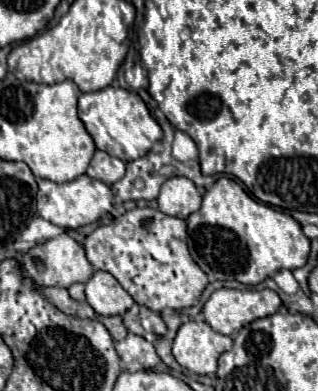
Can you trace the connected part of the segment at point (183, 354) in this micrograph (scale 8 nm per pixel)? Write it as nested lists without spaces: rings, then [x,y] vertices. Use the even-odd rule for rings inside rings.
[[[205,321],[183,323],[173,341],[173,357],[195,375],[215,375],[217,359],[233,347],[233,339],[213,331]]]

